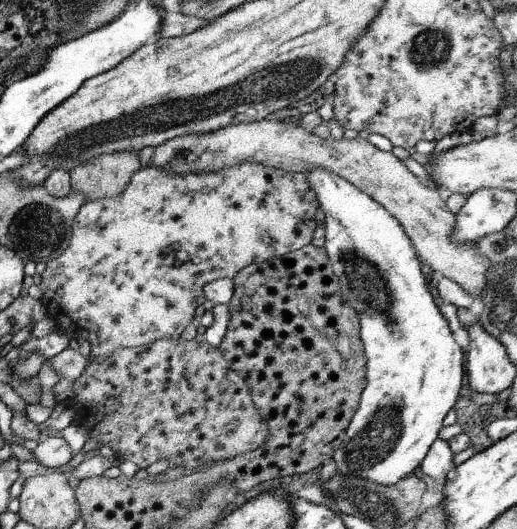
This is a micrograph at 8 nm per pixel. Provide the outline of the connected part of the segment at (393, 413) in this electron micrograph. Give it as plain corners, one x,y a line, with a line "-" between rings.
317,167
311,169
309,173
303,175
311,187
311,191
315,194
318,207
321,207
323,211
324,219
323,225
325,231
323,251
329,259
329,267
333,271
333,275
337,277
337,287
339,287
339,297
353,308
355,313
359,315
359,339
361,339
361,345
363,347
363,354
365,360
365,387
359,395
359,401
357,409
353,413
353,417
349,421
347,429
345,429
345,437
341,441
341,445
333,451
330,459
333,459
335,463
336,473
343,475
343,477
361,477
365,481
377,483
377,485
383,485
383,487
392,486
401,481
403,477
407,477
409,473
412,473
415,467
420,467
421,460
427,455
431,443
438,438
439,430
441,429
441,421
443,417
447,415
447,411
455,405
457,397
459,397
459,391
461,391
461,385
463,385
463,355
461,348
453,340
451,331
448,327
447,321
441,315
439,308
433,302
433,299
427,291
427,271
422,262
418,259
414,248
412,247
410,239
405,235
405,231
401,224
381,207
378,203
375,203
368,195
365,195
362,191
359,191
356,187
353,187
351,183
343,181
341,177
325,171

